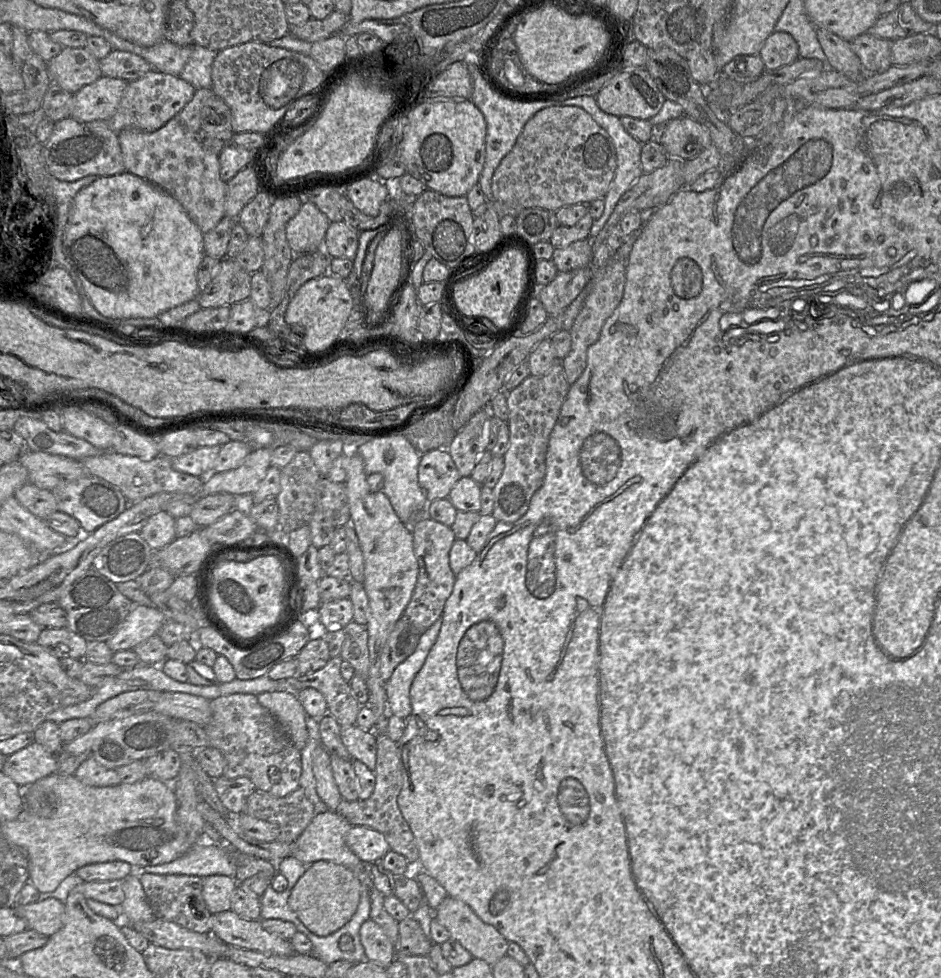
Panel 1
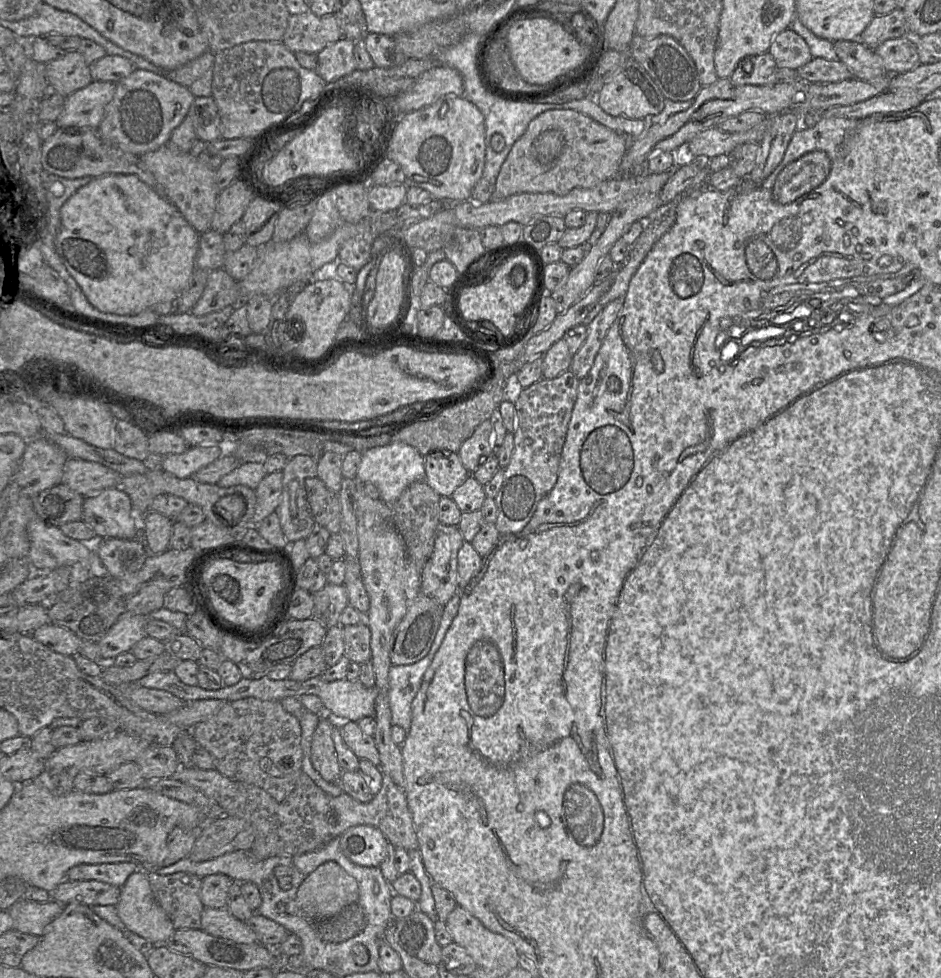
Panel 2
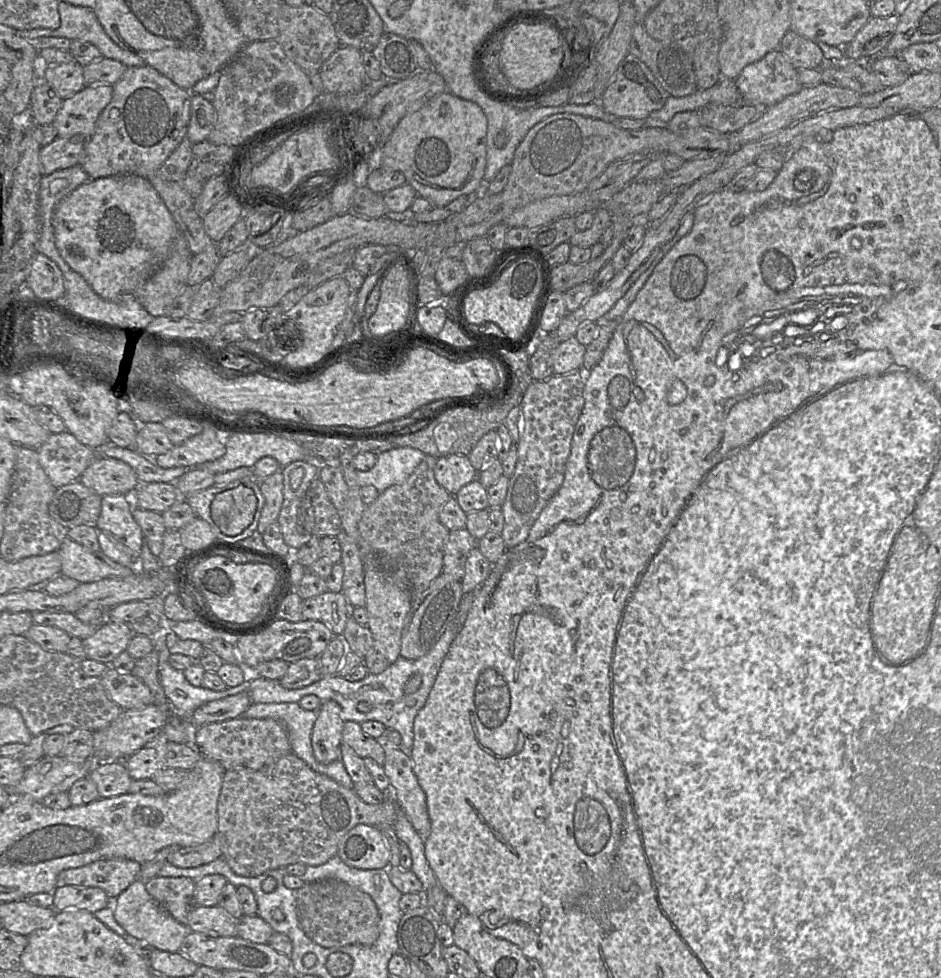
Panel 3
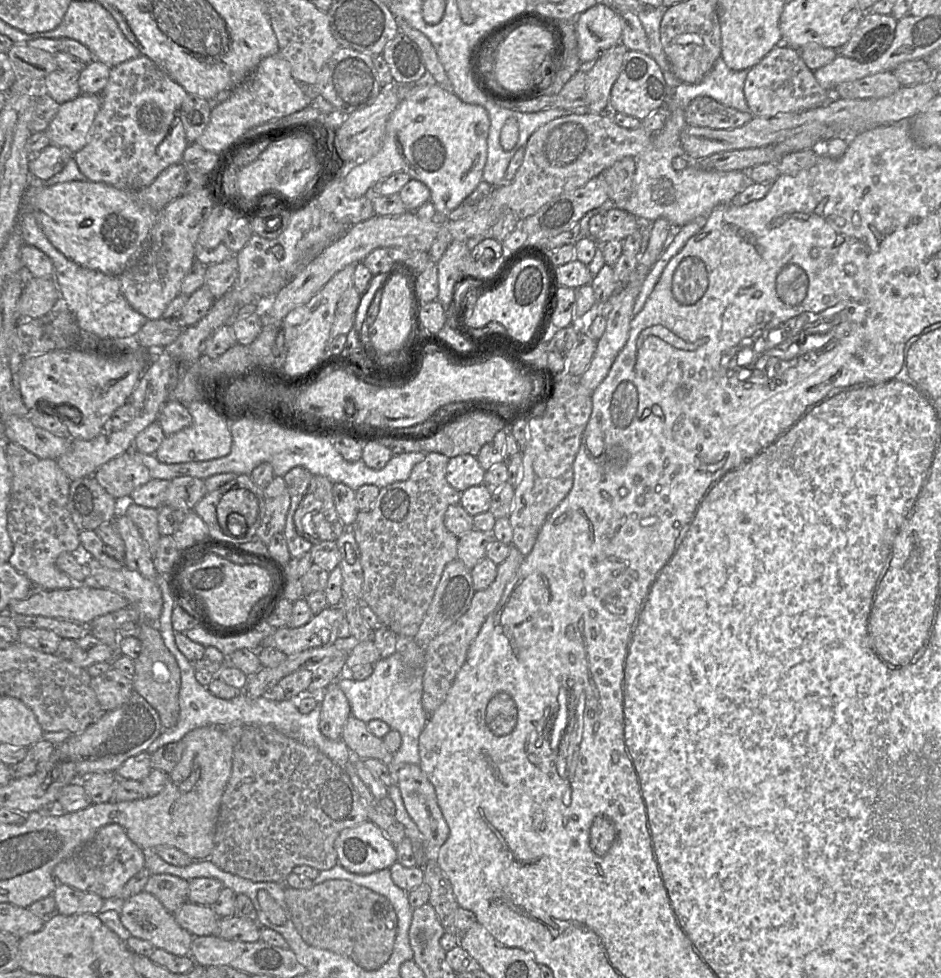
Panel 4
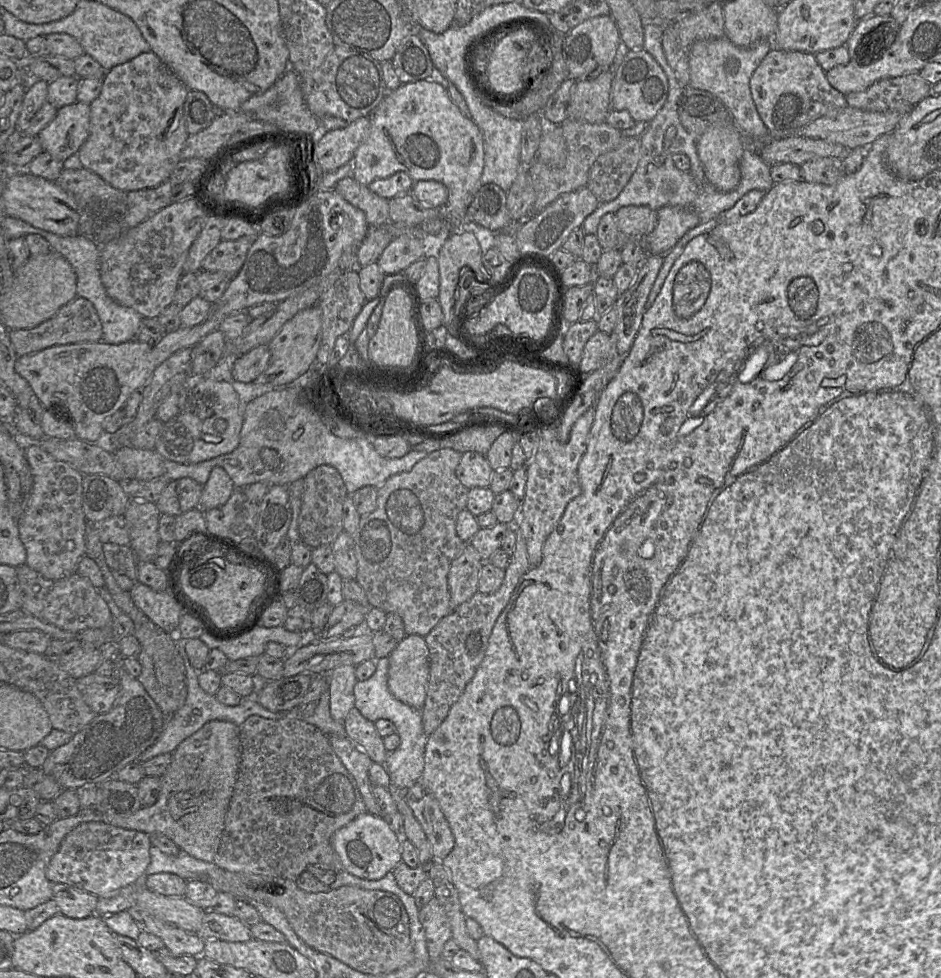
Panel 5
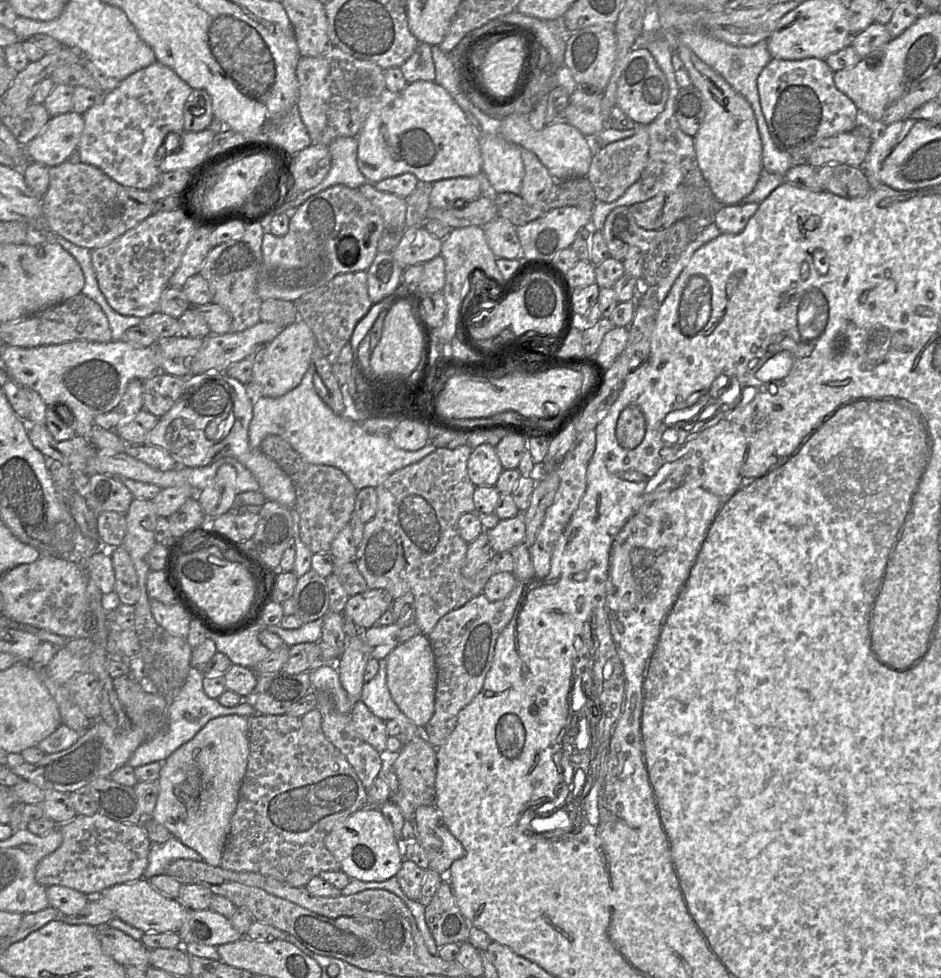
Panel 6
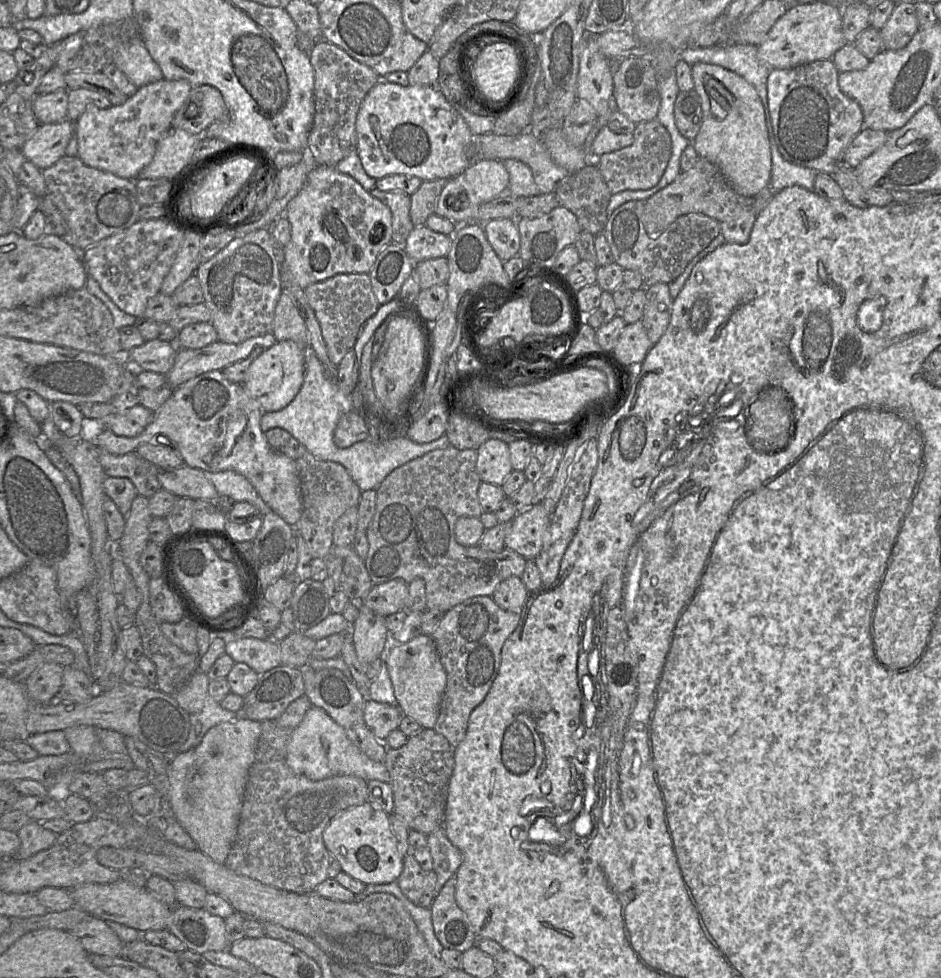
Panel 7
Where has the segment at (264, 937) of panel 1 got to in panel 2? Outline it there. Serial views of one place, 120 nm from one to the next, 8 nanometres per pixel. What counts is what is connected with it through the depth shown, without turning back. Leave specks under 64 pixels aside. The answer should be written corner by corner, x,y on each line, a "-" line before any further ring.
204,907
201,914
201,929
237,943
257,942
256,934
248,924
234,917
227,908

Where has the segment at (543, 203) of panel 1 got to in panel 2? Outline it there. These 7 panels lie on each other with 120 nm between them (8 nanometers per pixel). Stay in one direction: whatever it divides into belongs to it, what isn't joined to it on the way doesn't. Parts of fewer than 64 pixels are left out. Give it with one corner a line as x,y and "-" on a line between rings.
572,109
547,110
535,117
514,143
501,166
491,200
520,193
566,195
574,188
592,188
620,175
621,159
629,147
629,138

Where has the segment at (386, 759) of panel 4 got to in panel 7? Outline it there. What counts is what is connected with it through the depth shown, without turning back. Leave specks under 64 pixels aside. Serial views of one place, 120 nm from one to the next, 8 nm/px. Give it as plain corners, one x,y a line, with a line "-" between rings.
370,699
364,702
364,721
376,739
381,742
386,740
390,732
398,728
403,716
398,705

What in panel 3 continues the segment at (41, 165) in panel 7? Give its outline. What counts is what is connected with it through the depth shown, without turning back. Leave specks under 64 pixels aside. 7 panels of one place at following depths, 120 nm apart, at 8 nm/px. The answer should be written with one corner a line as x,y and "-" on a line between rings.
113,85
86,86
75,95
63,100
52,123
58,137
70,139
75,135
91,137
96,121
111,101

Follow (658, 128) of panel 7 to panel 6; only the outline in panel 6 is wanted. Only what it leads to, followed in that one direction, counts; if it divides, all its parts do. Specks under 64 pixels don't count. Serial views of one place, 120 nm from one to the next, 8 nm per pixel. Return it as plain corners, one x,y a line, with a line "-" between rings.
636,126
636,134
600,147
593,155
586,178
591,182
597,201
611,203
636,183
647,165
649,133
647,126

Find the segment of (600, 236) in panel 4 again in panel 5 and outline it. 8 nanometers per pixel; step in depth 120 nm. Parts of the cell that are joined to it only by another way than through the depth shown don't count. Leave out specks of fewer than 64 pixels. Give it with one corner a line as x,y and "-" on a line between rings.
647,206
621,207
615,215
619,229
630,237
647,235
657,224
657,211

